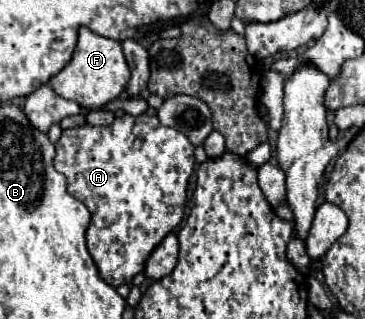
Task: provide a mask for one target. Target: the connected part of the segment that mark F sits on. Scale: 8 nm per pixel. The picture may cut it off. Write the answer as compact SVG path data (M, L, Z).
M79 28L79 40L75 46L75 54L71 62L49 80L49 86L63 98L75 100L83 108L101 108L107 102L115 100L129 82L129 66L125 62L121 44L111 38L103 38L89 28Z

